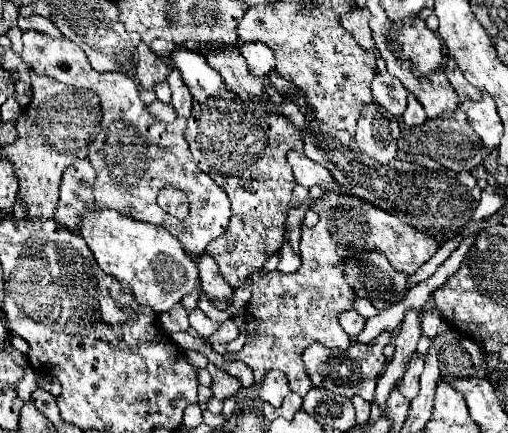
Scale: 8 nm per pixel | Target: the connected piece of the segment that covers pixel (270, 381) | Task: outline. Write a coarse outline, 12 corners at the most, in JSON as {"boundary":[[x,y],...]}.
{"boundary":[[282,372],[266,376],[260,398],[274,408],[282,406],[290,394]]}

